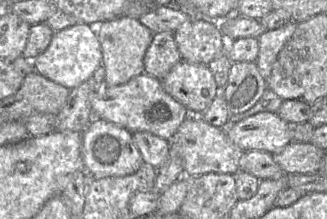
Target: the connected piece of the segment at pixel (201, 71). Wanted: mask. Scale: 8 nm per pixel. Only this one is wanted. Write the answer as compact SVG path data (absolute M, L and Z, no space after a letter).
M181 59L162 80L164 90L189 111L202 115L213 99L221 93L215 78L205 64Z

